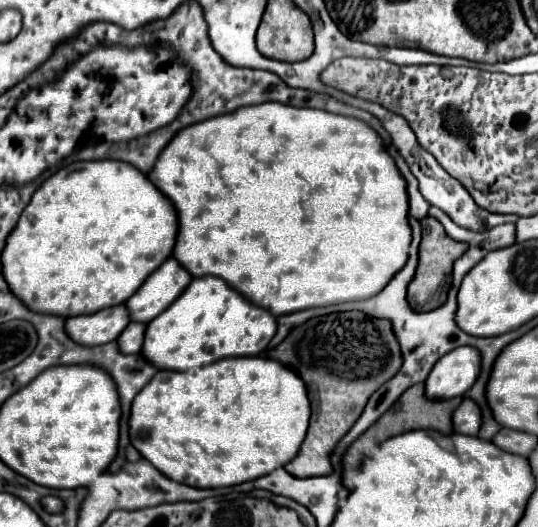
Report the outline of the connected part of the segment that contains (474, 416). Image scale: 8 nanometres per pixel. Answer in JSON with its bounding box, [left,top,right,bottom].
[453,399,481,435]

